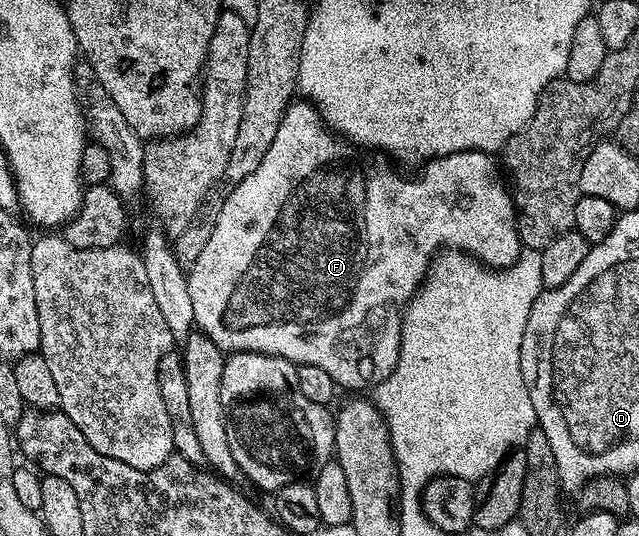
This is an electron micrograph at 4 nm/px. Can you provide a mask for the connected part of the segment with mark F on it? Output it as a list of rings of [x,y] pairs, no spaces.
[[[305,100],[291,102],[284,112],[284,120],[280,120],[276,137],[272,139],[272,148],[268,148],[268,152],[264,152],[264,160],[260,160],[260,168],[252,172],[246,186],[242,185],[242,190],[237,189],[238,194],[230,198],[230,206],[221,207],[221,221],[217,221],[216,228],[211,229],[212,237],[204,247],[204,252],[200,252],[196,264],[189,267],[186,283],[192,296],[192,312],[197,329],[208,335],[223,352],[275,354],[277,358],[286,358],[298,366],[316,364],[324,368],[324,372],[328,372],[328,376],[332,376],[332,380],[336,380],[343,391],[366,392],[378,386],[396,368],[402,343],[402,315],[406,313],[410,299],[418,293],[419,286],[425,282],[430,263],[439,251],[443,248],[457,248],[473,256],[487,268],[512,266],[518,259],[520,243],[512,194],[496,162],[494,167],[490,158],[493,157],[489,153],[480,150],[456,152],[449,154],[447,158],[431,158],[421,167],[422,174],[415,178],[405,178],[394,171],[393,161],[374,152],[363,152],[335,134],[322,119],[318,107]]]

